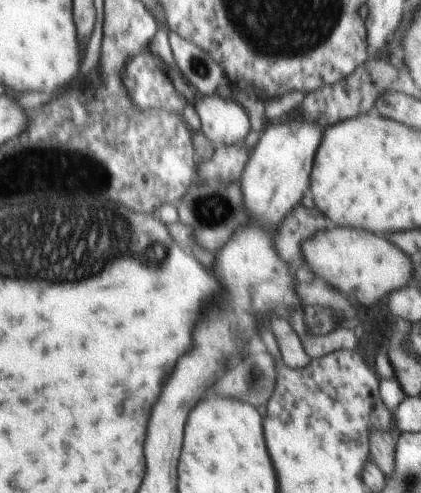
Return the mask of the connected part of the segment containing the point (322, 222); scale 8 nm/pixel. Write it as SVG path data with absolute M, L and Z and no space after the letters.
M301 204L279 226L279 231L275 236L277 252L287 262L291 262L293 258L301 258L303 252L300 246L303 241L315 236L317 232L327 230L331 225L332 223L315 205L307 208Z

